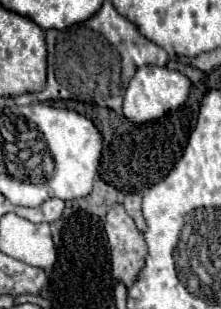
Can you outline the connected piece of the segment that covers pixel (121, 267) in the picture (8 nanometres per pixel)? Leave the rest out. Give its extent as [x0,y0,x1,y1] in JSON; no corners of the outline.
[104,205,146,287]

